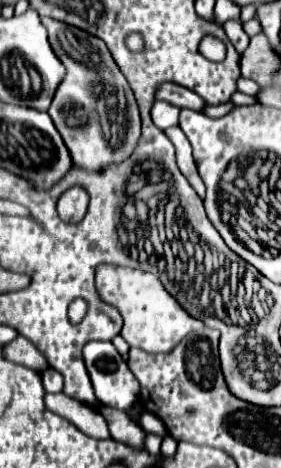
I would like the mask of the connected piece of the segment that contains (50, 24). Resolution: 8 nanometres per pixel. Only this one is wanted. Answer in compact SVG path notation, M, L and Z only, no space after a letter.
M42 17L42 25L48 29L48 41L50 41L56 57L66 67L66 75L56 89L48 115L52 117L56 129L60 131L64 143L72 155L72 161L78 167L84 167L90 171L100 171L104 165L124 161L128 157L128 149L122 147L122 151L116 151L108 145L108 141L102 135L98 113L94 109L94 105L96 105L96 99L92 95L92 87L94 87L94 79L96 79L94 71L108 65L106 57L110 53L108 53L106 45L98 37L88 35L86 31L82 31L78 27L66 25L66 23L50 19L50 17Z

